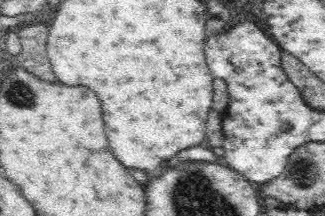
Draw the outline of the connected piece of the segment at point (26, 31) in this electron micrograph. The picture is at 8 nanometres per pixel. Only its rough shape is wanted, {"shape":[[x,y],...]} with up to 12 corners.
{"shape":[[48,22],[17,29],[17,66],[55,82],[45,44]]}

